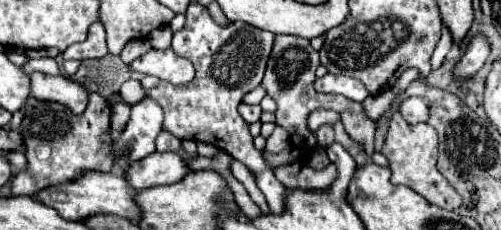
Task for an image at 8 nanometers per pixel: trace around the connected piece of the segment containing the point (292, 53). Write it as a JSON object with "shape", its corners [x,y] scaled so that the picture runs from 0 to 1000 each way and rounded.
{"shape":[[[551,157],[551,200],[543,217],[543,243],[535,261],[535,296],[523,348],[523,374],[531,383],[535,417],[543,417],[555,452],[551,478],[551,539],[571,557],[591,626],[607,626],[615,643],[631,635],[631,583],[615,565],[611,513],[631,470],[671,478],[671,487],[727,487],[723,452],[703,443],[687,417],[663,417],[663,409],[639,409],[627,391],[627,313],[635,296],[635,226],[623,217],[619,183],[599,157]]]}

